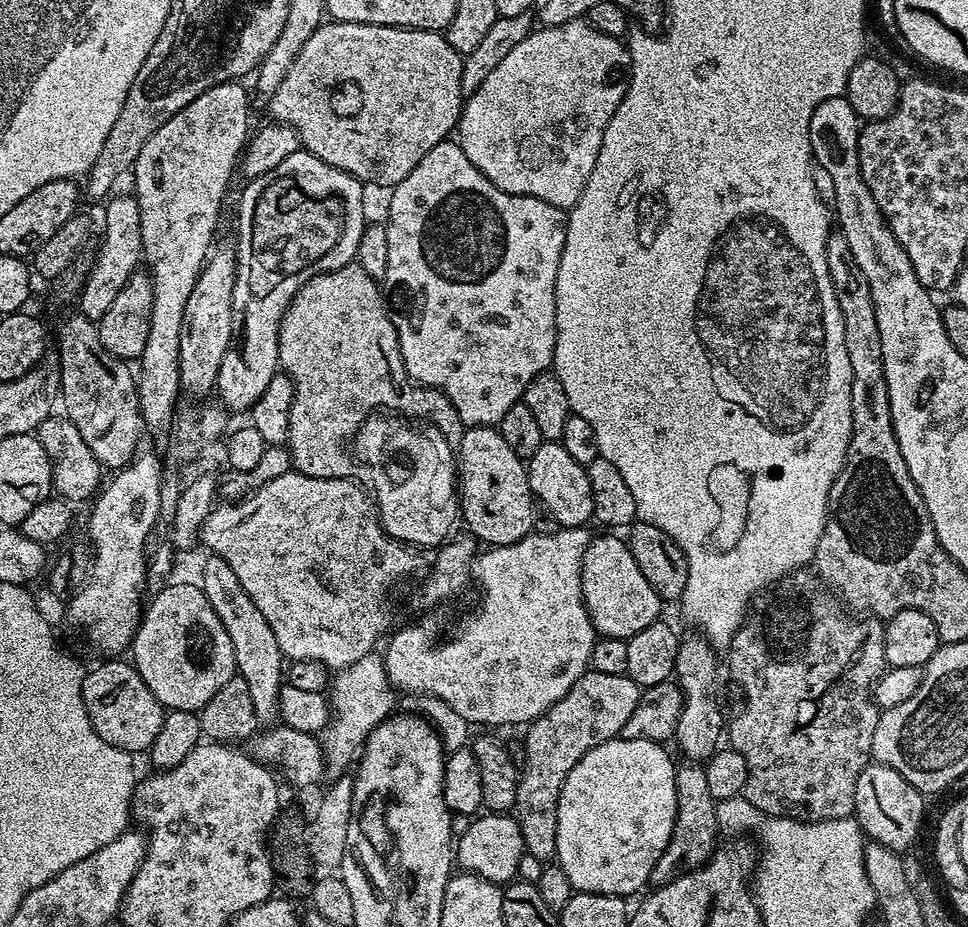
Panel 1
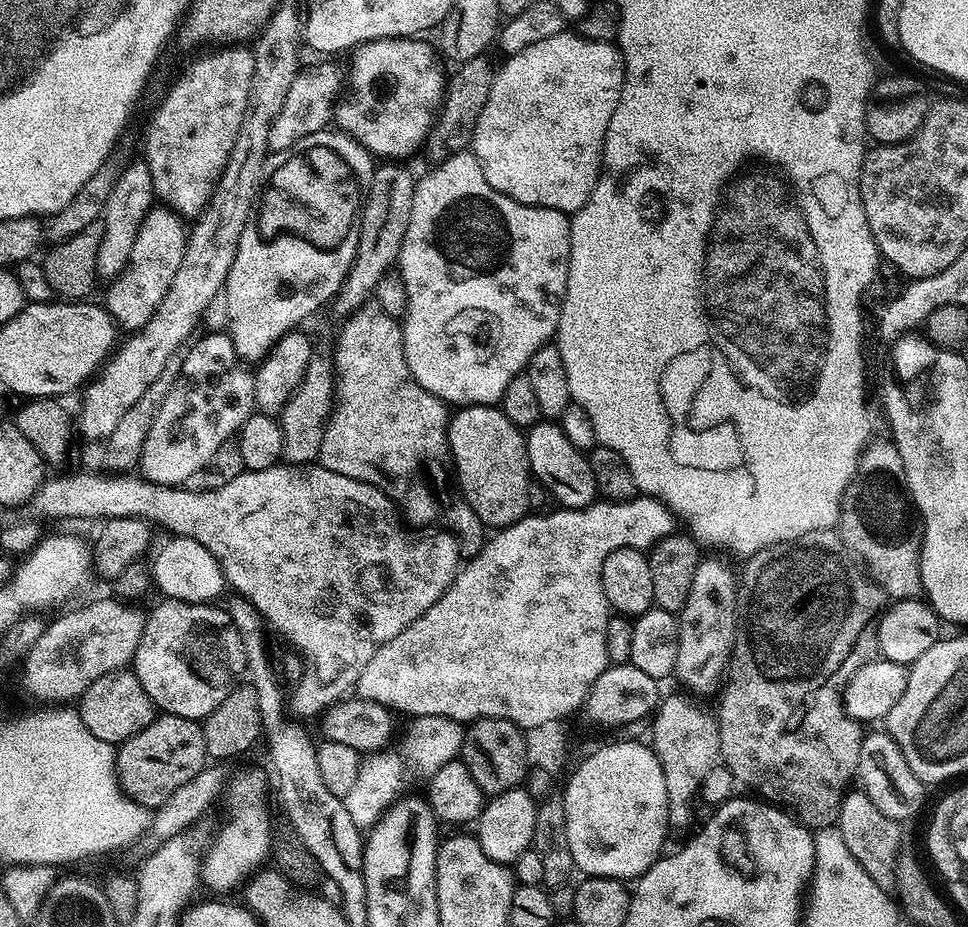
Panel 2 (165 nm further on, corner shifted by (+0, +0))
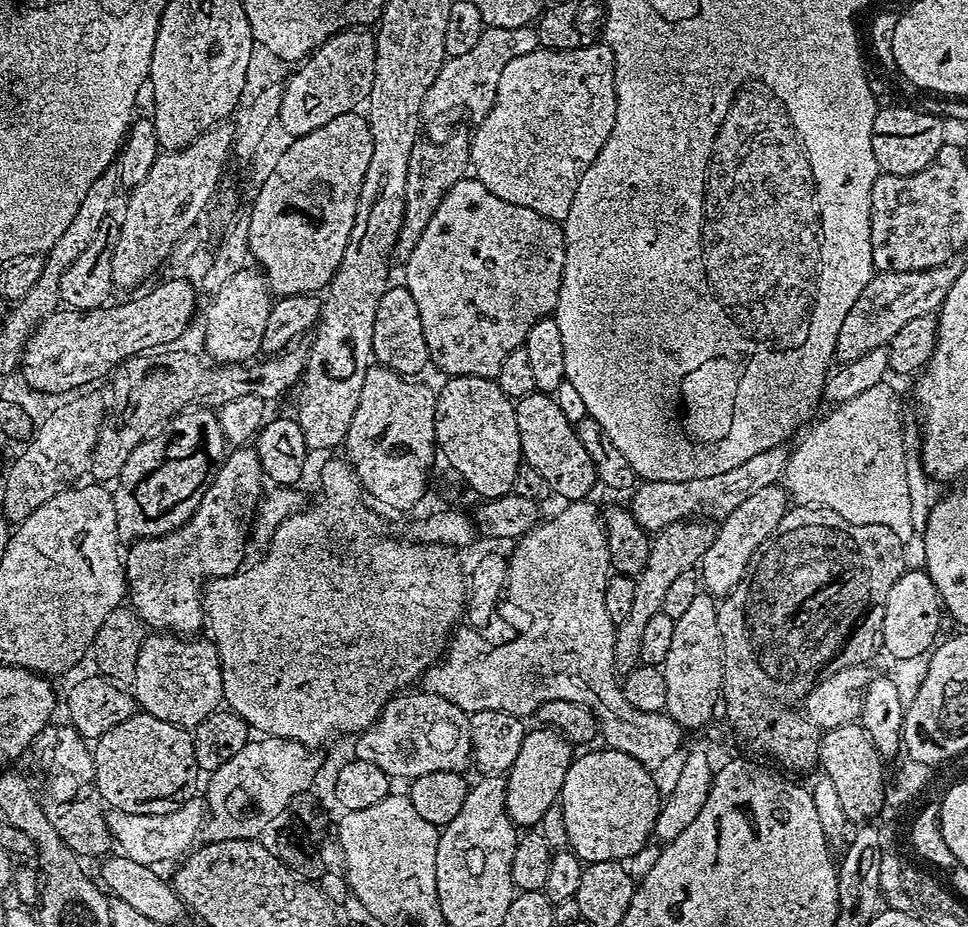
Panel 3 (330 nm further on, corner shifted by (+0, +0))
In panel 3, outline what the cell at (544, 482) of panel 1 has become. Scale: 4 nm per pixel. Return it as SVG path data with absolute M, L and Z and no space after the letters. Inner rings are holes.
M531 392L526 398L515 401L515 406L523 463L538 470L549 482L550 492L560 495L561 501L575 502L591 497L592 487L598 484L594 462L590 462L590 454L586 454L586 446L582 446L575 427L566 414L562 414L555 395Z

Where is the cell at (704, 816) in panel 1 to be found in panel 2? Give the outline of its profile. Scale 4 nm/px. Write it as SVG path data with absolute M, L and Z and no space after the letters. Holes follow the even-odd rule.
M665 695L651 717L651 724L650 747L656 753L666 778L668 823L673 829L684 828L692 820L692 808L688 805L692 795L695 792L697 795L706 774L710 774L720 760L720 721L688 696Z

